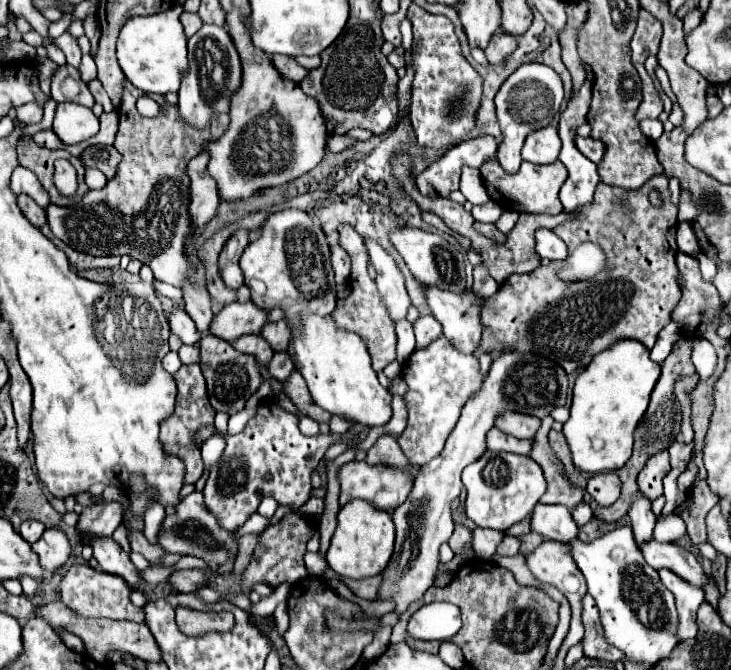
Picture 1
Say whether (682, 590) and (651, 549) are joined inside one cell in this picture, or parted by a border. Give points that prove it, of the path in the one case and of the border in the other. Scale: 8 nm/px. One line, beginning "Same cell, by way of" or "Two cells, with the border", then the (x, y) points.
Two cells, with the border (658, 571), (662, 568), (667, 568), (675, 572), (680, 578), (690, 582), (690, 584), (703, 589)

